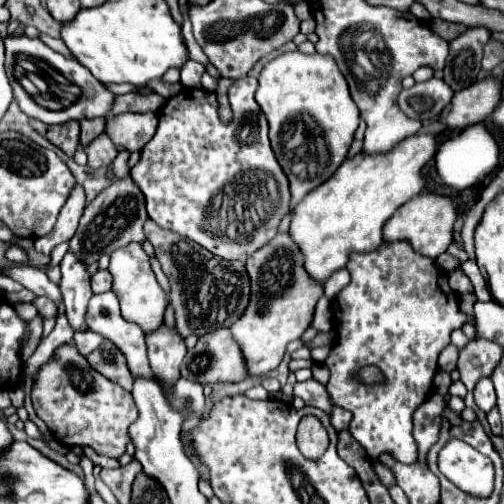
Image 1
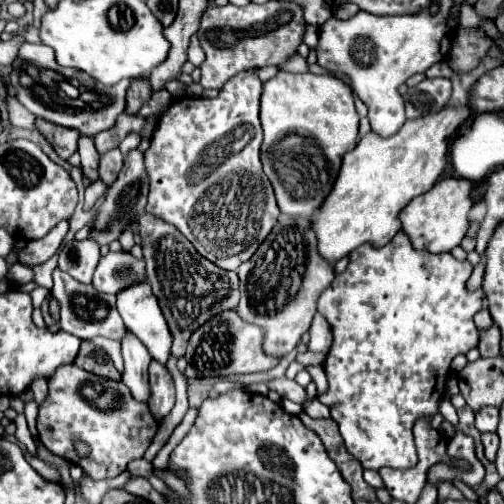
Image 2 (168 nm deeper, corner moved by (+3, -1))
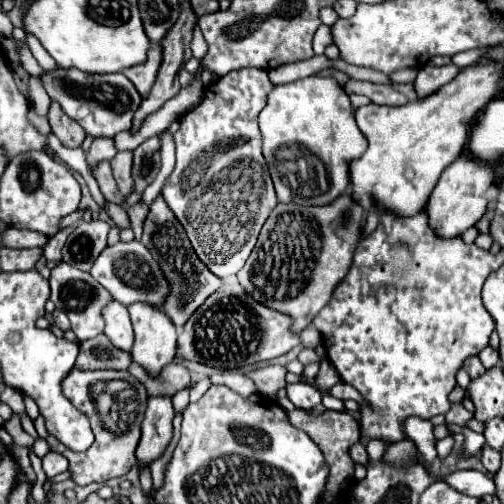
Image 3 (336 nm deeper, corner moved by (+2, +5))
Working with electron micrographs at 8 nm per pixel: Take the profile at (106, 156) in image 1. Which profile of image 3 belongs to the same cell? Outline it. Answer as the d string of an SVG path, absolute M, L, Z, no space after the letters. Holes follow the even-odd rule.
M118 152L112 160L110 160L110 166L112 166L112 174L114 174L114 180L120 188L120 192L124 196L132 194L134 192L134 182L132 182L132 152Z

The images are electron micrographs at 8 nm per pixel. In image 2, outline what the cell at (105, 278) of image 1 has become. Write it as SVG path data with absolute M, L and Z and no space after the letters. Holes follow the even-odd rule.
M109 252L103 256L93 274L95 290L107 294L117 294L139 280L145 280L145 262L123 252Z

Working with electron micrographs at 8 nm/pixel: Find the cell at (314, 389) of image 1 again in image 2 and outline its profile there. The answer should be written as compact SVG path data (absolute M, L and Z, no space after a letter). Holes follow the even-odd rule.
M279 378L279 380L271 380L269 382L269 388L271 390L277 390L281 394L281 398L289 398L297 404L305 404L309 398L307 398L307 392L303 386L299 386L295 380L287 380L287 378Z

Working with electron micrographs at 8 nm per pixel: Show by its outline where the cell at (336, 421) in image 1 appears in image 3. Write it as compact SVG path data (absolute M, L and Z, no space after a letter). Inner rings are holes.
M304 382L286 384L286 392L288 392L288 398L294 402L294 406L304 410L310 410L322 402L322 394Z

